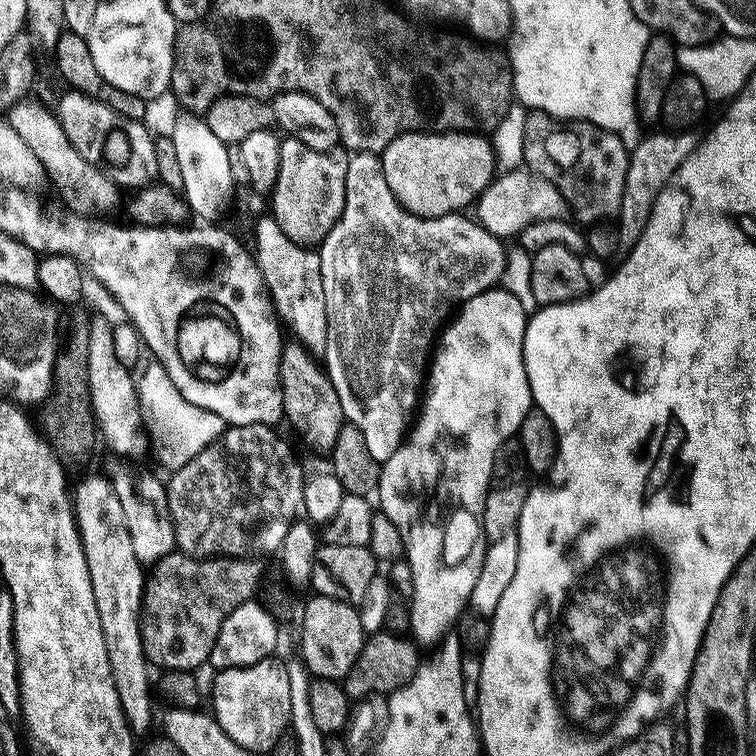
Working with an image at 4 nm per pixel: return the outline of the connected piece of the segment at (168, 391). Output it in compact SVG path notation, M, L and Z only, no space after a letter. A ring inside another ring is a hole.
M149 362L135 377L136 396L140 399L140 411L147 435L150 437L150 448L160 459L160 464L167 470L181 468L190 458L194 458L207 444L212 443L218 435L218 421L215 414L202 410L186 398L170 382L166 370L160 364Z

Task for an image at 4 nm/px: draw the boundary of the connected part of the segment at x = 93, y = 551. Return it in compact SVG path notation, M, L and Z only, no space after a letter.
M107 475L88 476L74 484L74 511L120 711L129 729L139 734L152 724L152 688L148 685L150 661L144 655L144 639L140 637L145 569L138 558L134 558L126 514L122 514L122 502L118 502L118 494Z

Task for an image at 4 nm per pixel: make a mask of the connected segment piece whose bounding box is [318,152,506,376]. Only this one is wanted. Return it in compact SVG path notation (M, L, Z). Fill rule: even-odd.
M358 152L349 155L344 209L336 224L326 234L326 238L320 241L318 245L320 270L322 272L322 294L326 294L326 330L328 331L328 337L326 338L324 352L327 354L346 352L344 356L354 356L354 360L348 362L350 370L352 370L352 364L358 364L356 374L378 374L378 376L394 372L396 362L402 356L402 352L414 352L414 376L416 376L418 364L426 364L429 361L430 353L434 348L434 341L437 339L442 325L449 319L453 309L463 304L465 300L474 298L488 288L497 287L501 283L506 267L506 248L503 248L500 244L503 244L501 237L490 235L487 230L473 223L467 215L462 214L459 220L444 220L441 216L436 216L433 220L426 220L423 216L416 216L412 212L408 212L396 201L390 186L386 186L386 178L380 169L379 155L370 152Z

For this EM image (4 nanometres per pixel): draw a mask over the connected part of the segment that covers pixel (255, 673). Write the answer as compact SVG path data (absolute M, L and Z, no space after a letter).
M269 658L245 668L222 668L215 675L211 711L222 730L234 743L253 754L271 753L290 724L290 684L287 667L279 659Z

